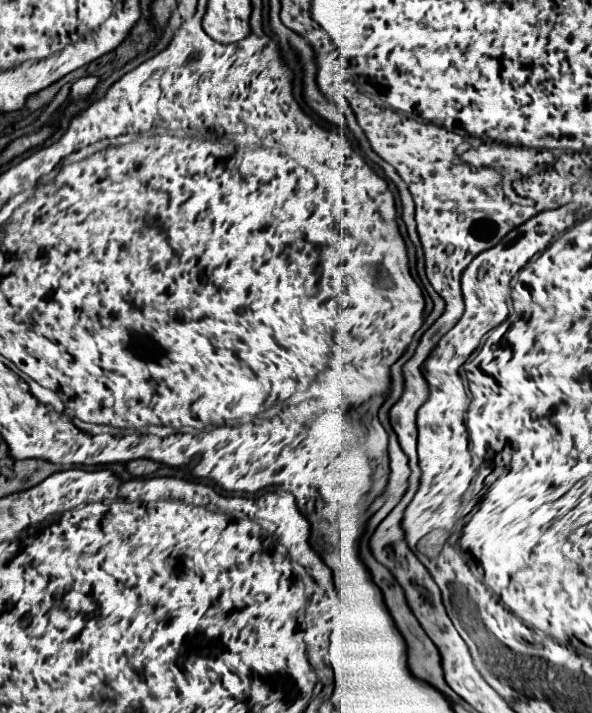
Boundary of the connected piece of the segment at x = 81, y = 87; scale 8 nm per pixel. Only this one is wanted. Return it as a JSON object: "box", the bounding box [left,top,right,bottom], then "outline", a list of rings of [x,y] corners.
{"box":[70,76,100,98],"outline":[[[94,76],[80,78],[80,80],[76,80],[76,82],[72,84],[72,92],[70,92],[70,96],[74,96],[74,98],[82,98],[82,96],[86,96],[86,94],[90,94],[90,92],[96,88],[98,82],[100,82],[100,80],[94,78]]]}

